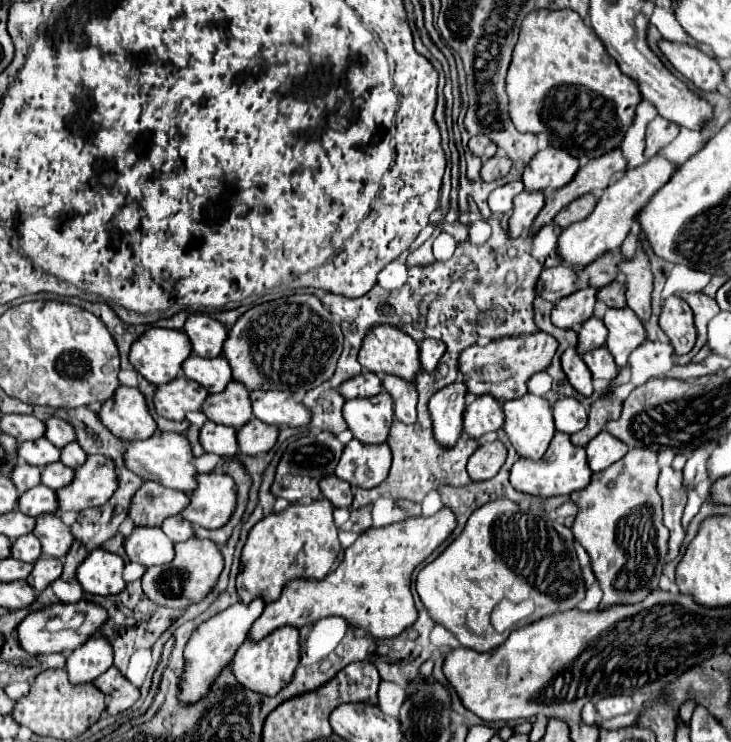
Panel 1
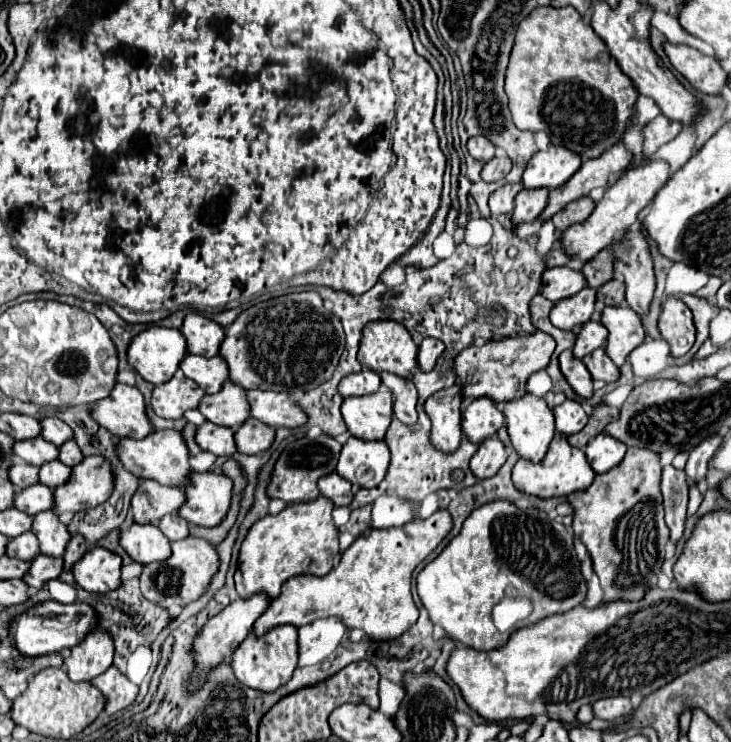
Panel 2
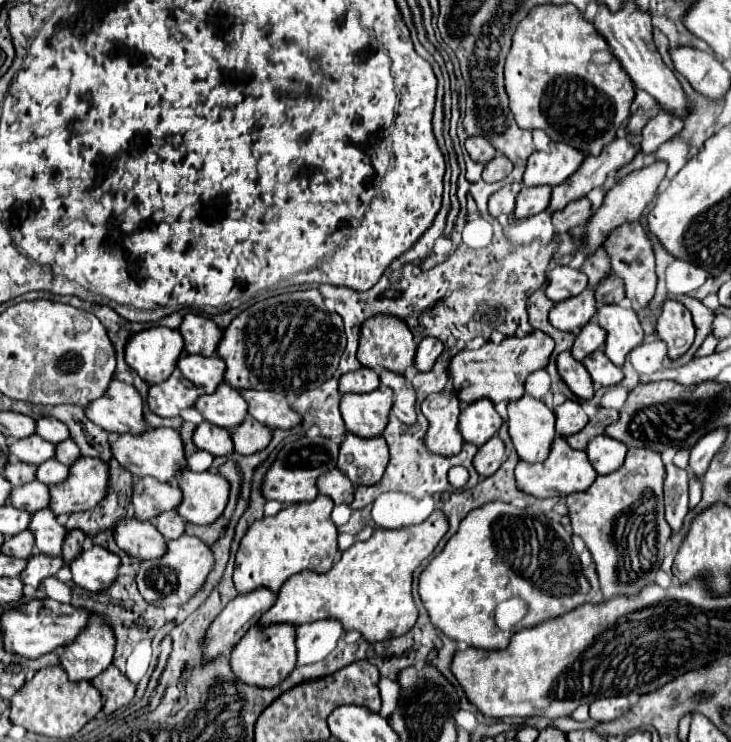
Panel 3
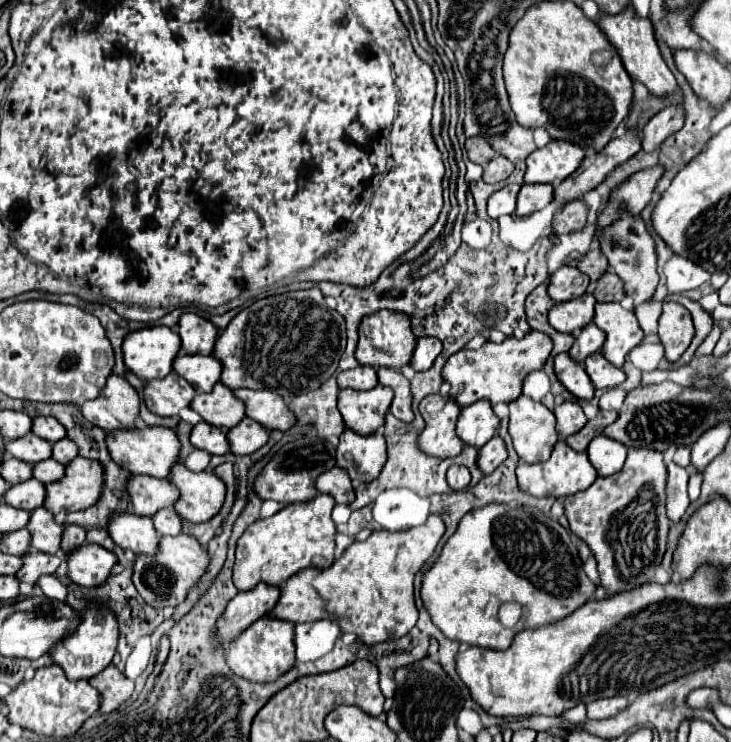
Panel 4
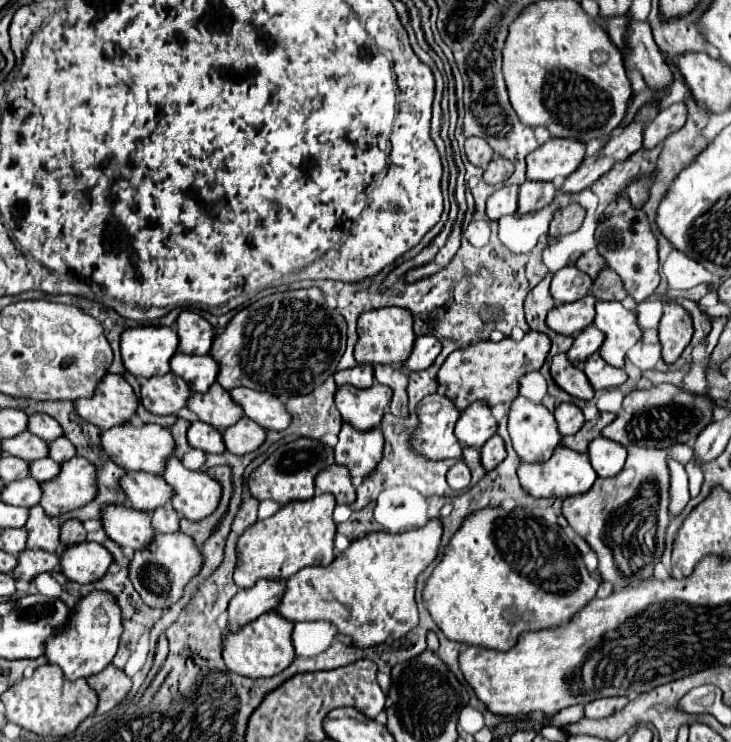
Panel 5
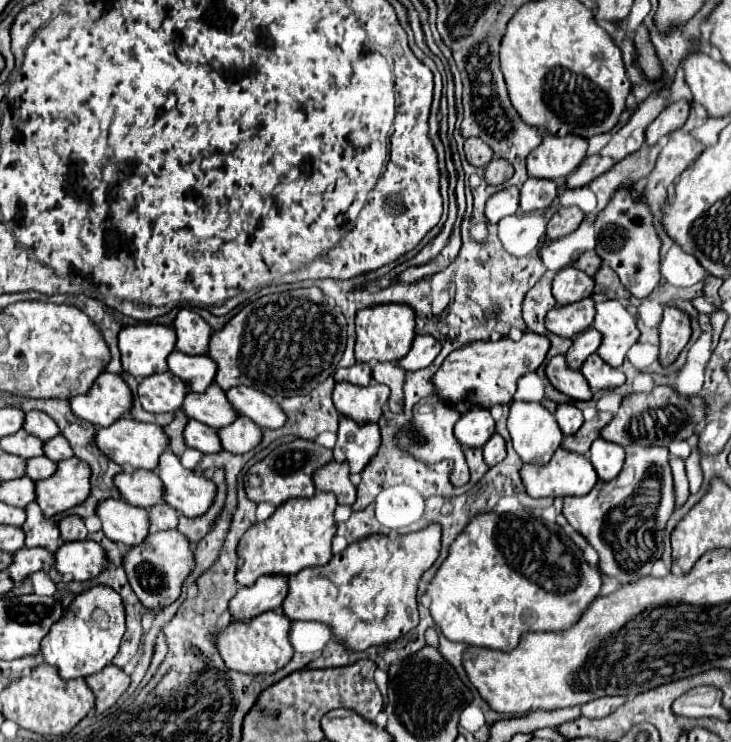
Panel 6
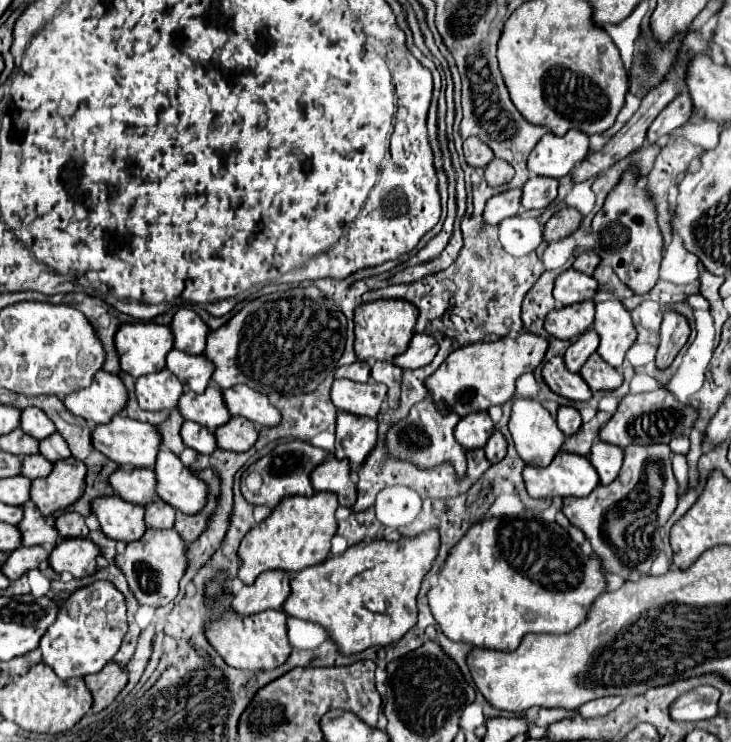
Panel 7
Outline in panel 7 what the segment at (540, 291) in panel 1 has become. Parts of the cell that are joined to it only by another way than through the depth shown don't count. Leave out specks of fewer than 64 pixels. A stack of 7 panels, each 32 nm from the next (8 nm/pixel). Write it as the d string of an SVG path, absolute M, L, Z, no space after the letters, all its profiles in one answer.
M568 268L554 282L554 298L564 306L578 304L584 300L592 300L596 296L596 286L598 284L592 276Z

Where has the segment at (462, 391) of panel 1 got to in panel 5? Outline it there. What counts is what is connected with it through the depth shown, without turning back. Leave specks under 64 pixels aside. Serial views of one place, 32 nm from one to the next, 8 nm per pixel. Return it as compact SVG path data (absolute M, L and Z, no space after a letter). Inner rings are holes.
M430 394L418 404L418 418L420 426L414 430L412 446L418 454L430 460L444 460L444 458L460 458L462 446L454 436L454 424L460 416L460 410L442 394ZM436 400L440 408L428 408L428 404Z

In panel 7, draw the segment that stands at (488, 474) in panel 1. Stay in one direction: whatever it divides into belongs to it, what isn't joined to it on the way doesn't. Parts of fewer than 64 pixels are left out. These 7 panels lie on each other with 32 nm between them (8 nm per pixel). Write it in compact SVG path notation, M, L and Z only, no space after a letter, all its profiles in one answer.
M498 430L486 442L484 452L486 452L486 458L488 458L490 464L496 464L496 462L500 462L506 456L506 440L504 440L504 436Z

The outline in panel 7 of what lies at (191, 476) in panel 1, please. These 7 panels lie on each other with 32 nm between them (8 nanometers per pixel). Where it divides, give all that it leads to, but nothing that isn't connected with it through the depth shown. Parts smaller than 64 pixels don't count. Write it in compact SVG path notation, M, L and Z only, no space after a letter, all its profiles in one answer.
M116 416L114 422L106 426L96 426L92 430L92 444L98 448L104 456L114 460L120 466L130 466L130 468L150 468L156 462L158 450L162 446L162 436L154 424L138 422L126 416Z

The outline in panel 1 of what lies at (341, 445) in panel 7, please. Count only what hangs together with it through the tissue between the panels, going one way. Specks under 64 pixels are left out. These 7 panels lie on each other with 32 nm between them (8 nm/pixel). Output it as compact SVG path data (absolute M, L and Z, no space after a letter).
M352 440L346 444L334 474L356 488L374 488L388 476L390 464L392 454L386 444L366 446Z

